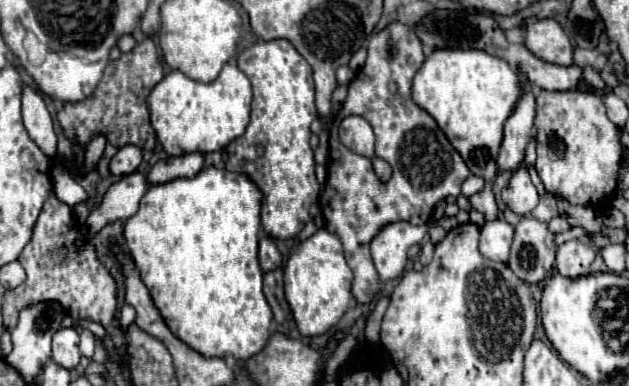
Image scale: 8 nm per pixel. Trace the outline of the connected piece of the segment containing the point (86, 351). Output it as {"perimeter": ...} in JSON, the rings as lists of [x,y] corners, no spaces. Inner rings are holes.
{"perimeter":[[[82,330],[82,334],[80,334],[80,352],[90,358],[92,352],[94,352],[94,344],[96,344],[94,334],[90,330]]]}

